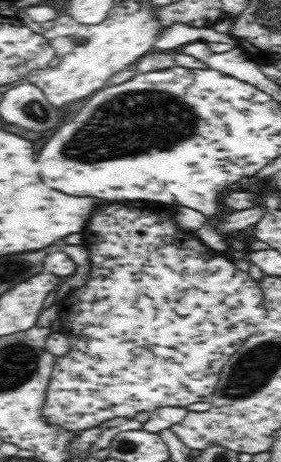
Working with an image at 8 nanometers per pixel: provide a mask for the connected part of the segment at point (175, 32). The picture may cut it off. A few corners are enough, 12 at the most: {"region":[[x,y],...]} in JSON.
{"region":[[184,24],[162,31],[154,49],[170,49],[192,42],[214,42],[223,37],[214,28]]}

